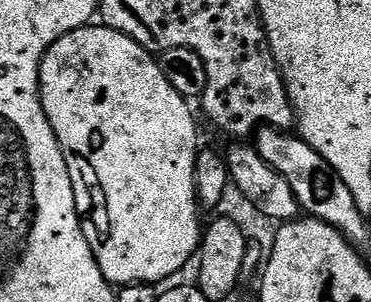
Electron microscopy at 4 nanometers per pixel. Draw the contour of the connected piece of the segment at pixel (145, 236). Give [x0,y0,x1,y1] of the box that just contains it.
[39,25,201,285]

